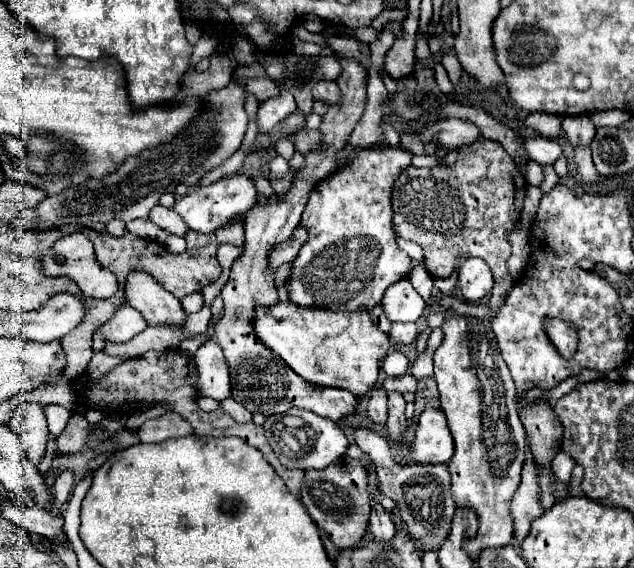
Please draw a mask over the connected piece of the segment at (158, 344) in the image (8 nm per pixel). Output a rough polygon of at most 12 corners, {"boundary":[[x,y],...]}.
{"boundary":[[145,328],[105,354],[137,358],[149,350],[169,350],[183,342],[183,328]]}

